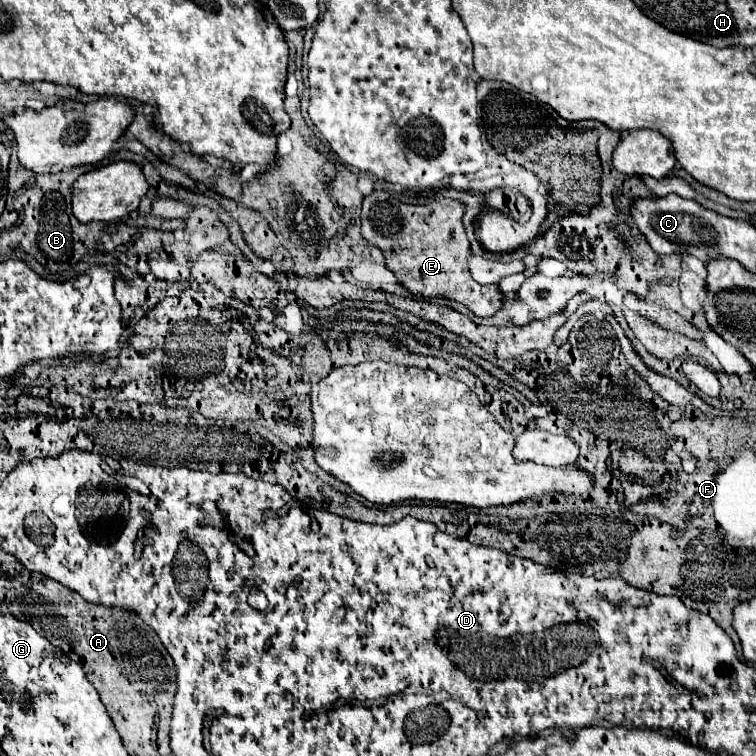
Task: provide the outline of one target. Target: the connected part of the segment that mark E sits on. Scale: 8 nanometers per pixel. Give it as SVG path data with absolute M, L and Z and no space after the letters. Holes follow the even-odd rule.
M374 191L364 197L362 235L382 249L386 267L412 295L444 297L464 303L478 317L490 317L500 311L504 295L498 283L480 285L470 275L468 259L472 251L462 225L464 213L464 203L456 199L438 199L434 205L408 205L386 191ZM424 209L428 209L428 221L424 221Z

